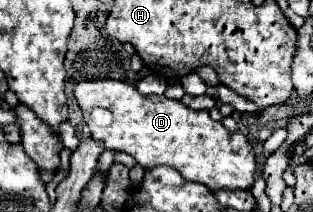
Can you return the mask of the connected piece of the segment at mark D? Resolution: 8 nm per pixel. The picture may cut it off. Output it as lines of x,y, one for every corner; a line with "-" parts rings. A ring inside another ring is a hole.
117,79
81,81
73,93
91,137
101,141
105,149
129,153
143,169
167,165
177,169
187,181
201,183
211,191
249,189
255,181
257,159
253,147
243,133
229,133
207,111
185,109
179,101
171,101
165,95
141,95
135,85
-
97,111
105,113
103,121
97,121

